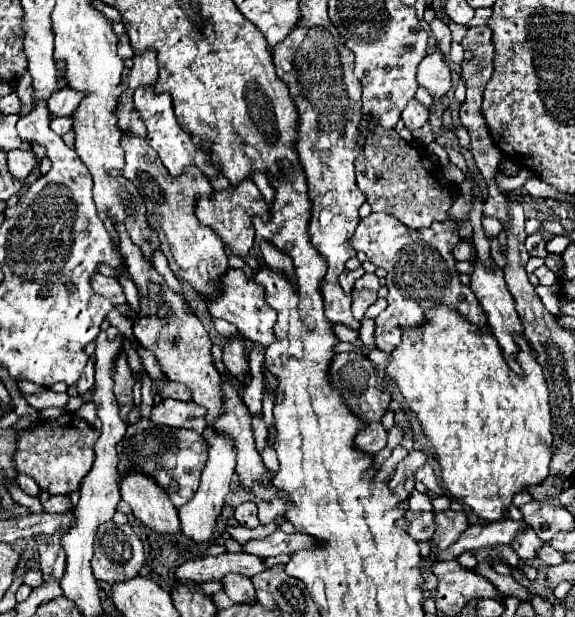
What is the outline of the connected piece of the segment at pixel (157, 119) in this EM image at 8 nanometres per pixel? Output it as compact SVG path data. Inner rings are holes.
M153 87L149 89L137 89L135 91L135 111L139 113L139 117L143 119L145 127L147 127L147 141L149 145L157 151L159 159L163 161L163 165L167 167L167 171L173 175L173 177L179 177L187 167L197 167L201 169L201 173L213 181L215 179L215 167L211 167L209 159L207 157L195 157L197 155L197 149L195 149L195 143L191 143L191 137L179 127L175 115L173 115L173 101L167 93L153 93Z

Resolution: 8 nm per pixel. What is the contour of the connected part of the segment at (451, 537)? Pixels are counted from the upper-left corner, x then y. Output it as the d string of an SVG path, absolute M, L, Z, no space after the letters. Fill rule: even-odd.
M441 511L435 517L435 535L431 543L435 547L449 547L467 529L467 515L463 511Z

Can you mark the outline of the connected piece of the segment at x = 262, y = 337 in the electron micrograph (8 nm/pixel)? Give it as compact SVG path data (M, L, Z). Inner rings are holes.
M241 269L227 271L227 275L223 277L223 299L215 303L207 303L207 309L213 317L233 323L239 329L239 333L245 339L251 339L253 343L261 343L263 347L267 347L271 341L275 341L273 327L276 323L277 312L267 305L263 287L259 287L253 279L249 279Z

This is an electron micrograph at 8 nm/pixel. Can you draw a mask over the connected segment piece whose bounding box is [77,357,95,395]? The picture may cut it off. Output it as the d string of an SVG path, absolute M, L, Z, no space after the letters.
M93 357L89 359L89 363L87 363L87 371L83 371L83 375L79 377L79 383L77 383L77 393L79 395L85 395L89 389L91 389L91 383L93 383L93 375L95 375L95 371L93 371Z

